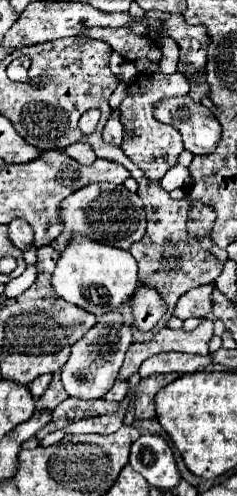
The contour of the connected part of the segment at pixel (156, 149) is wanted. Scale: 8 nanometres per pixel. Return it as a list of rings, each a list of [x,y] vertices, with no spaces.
[[[139,72],[135,76],[135,80],[131,80],[131,84],[127,88],[127,96],[119,106],[123,126],[135,130],[135,140],[123,140],[121,148],[131,158],[131,162],[139,170],[143,170],[143,174],[147,174],[147,180],[151,180],[151,182],[161,180],[165,176],[165,172],[177,164],[179,154],[185,150],[179,132],[175,132],[175,128],[155,120],[155,116],[153,116],[155,104],[161,100],[167,100],[167,98],[177,98],[177,96],[185,96],[185,94],[189,94],[189,82],[179,72],[175,72],[171,76],[165,76],[159,72]]]

